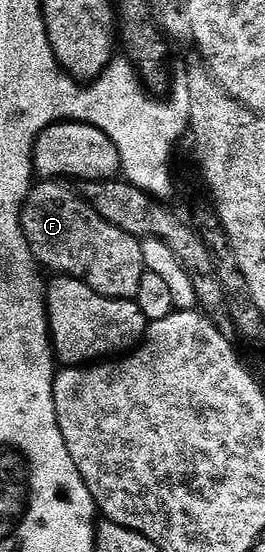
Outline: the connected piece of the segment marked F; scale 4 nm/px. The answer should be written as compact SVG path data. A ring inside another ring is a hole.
M40 180L28 192L20 211L20 225L24 228L24 239L28 241L28 248L32 251L33 258L45 271L53 270L56 276L67 276L82 280L90 288L108 298L135 299L138 288L142 284L142 276L146 273L144 257L140 247L141 239L122 232L122 228L114 228L83 197L80 198L63 181Z

